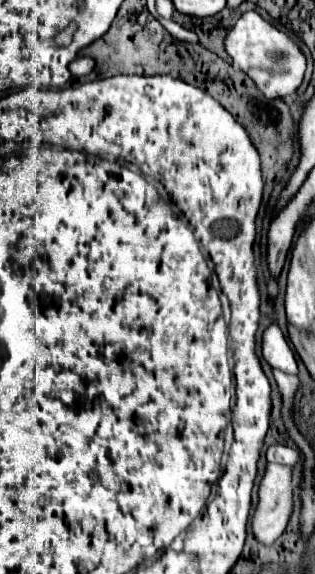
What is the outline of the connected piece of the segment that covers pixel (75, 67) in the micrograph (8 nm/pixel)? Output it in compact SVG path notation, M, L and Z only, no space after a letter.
M76 58L72 64L70 64L70 72L72 76L86 76L94 70L94 60L92 58Z

